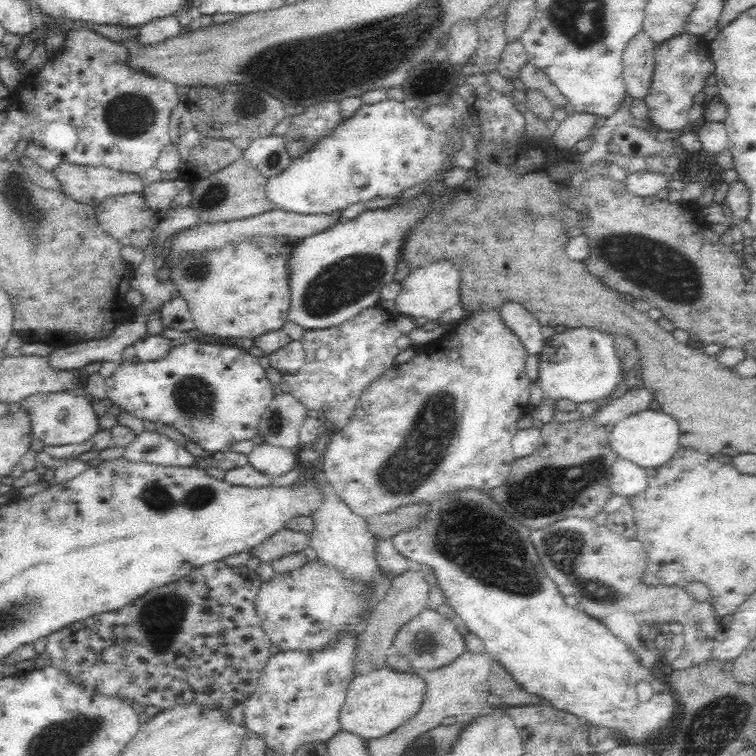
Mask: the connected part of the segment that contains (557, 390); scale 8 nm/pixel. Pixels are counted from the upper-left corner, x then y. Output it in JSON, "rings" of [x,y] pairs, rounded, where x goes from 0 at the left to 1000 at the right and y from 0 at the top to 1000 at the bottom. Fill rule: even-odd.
{"rings":[[[750,433],[746,438],[737,438],[730,447],[722,448],[720,463],[710,470],[714,475],[712,508],[718,516],[720,524],[733,530],[742,526],[754,528],[766,538],[775,532],[791,532],[812,520],[829,499],[824,476],[815,467],[810,443],[804,439],[796,439],[796,437],[786,437],[783,433]]]}

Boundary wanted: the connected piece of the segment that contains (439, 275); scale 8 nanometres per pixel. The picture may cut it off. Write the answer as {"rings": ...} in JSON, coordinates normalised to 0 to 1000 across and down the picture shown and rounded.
{"rings":[[[571,344],[545,356],[532,373],[532,384],[522,394],[526,415],[552,421],[562,419],[573,425],[582,414],[593,410],[610,397],[608,354],[595,344]]]}

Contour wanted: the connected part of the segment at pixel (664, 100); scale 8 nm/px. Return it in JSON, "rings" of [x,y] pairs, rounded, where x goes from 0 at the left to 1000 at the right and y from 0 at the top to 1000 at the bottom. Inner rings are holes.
{"rings":[[[907,42],[882,53],[880,58],[868,60],[865,66],[865,87],[857,122],[851,127],[856,140],[857,161],[866,169],[868,175],[876,177],[893,177],[911,169],[911,146],[918,138],[917,128],[934,114],[934,103],[944,95],[944,81],[942,81],[938,57],[931,48],[918,48]]]}

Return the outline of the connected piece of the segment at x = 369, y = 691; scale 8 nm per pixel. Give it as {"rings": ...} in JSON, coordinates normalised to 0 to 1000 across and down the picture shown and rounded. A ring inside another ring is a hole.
{"rings":[[[508,881],[487,892],[470,893],[463,901],[458,926],[448,947],[455,966],[470,968],[485,980],[503,978],[540,955],[558,934],[563,918],[563,898],[557,889],[529,888]]]}

